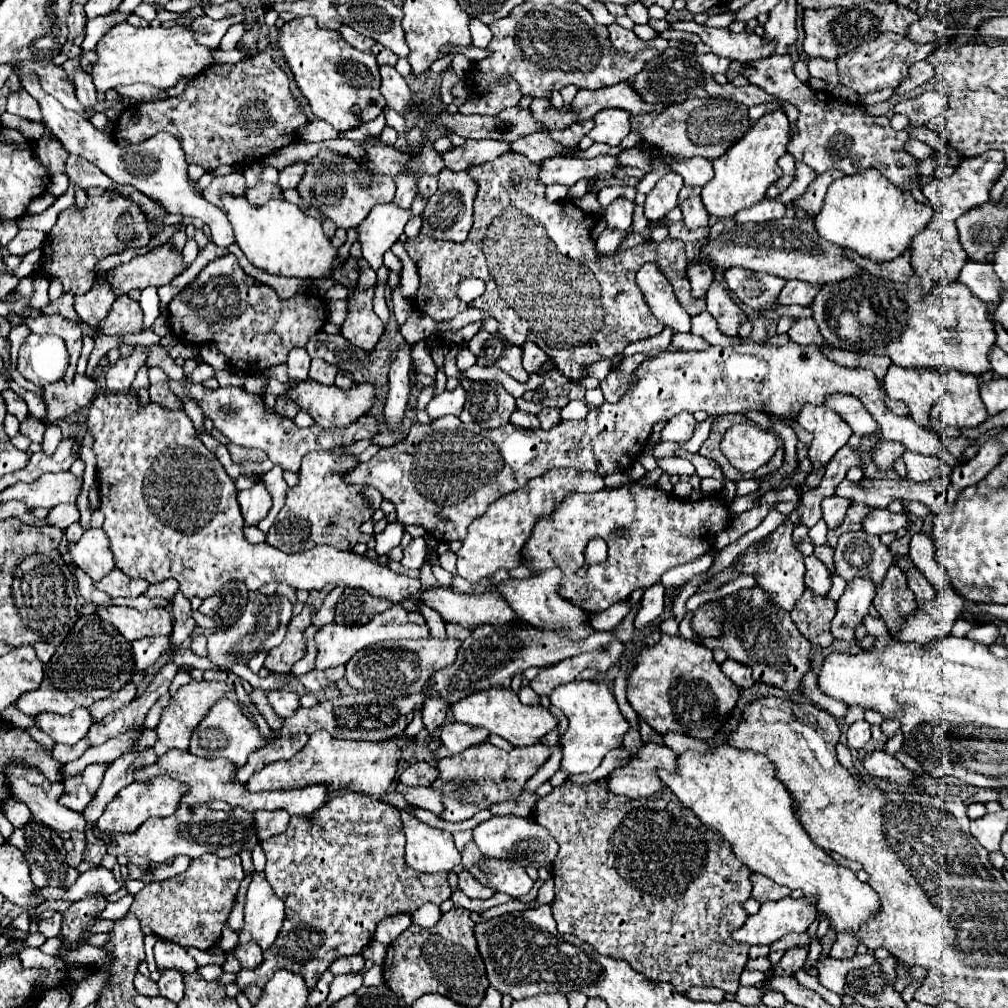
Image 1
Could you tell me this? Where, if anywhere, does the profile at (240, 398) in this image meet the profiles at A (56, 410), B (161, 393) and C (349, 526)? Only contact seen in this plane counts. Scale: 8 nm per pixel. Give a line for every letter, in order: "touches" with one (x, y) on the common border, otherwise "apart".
A: apart
B: touches (172, 392)
C: touches (309, 452)

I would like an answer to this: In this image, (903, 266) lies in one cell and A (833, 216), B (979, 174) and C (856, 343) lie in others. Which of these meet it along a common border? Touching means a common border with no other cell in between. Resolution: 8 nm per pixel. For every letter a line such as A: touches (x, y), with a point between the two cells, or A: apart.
A: touches (872, 259)
B: touches (910, 261)
C: touches (887, 278)

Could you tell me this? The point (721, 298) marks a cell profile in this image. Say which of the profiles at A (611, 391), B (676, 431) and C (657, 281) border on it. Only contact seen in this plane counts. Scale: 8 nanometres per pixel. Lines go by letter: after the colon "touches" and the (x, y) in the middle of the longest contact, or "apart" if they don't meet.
A: apart
B: apart
C: apart

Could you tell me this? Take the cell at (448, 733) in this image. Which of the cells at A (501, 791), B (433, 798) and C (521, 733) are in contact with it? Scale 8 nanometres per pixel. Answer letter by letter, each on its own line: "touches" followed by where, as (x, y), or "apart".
A: touches (468, 746)
B: apart
C: touches (471, 725)

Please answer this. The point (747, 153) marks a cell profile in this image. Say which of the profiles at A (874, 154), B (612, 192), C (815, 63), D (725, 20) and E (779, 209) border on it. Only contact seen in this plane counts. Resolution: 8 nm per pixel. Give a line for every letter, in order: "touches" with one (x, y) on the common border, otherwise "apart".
A: touches (789, 142)
B: apart
C: apart
D: apart
E: touches (750, 206)

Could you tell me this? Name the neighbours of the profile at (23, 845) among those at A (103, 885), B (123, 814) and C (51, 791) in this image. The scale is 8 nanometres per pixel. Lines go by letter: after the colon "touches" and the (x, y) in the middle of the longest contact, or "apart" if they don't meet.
A: touches (57, 886)
B: apart
C: touches (44, 824)

